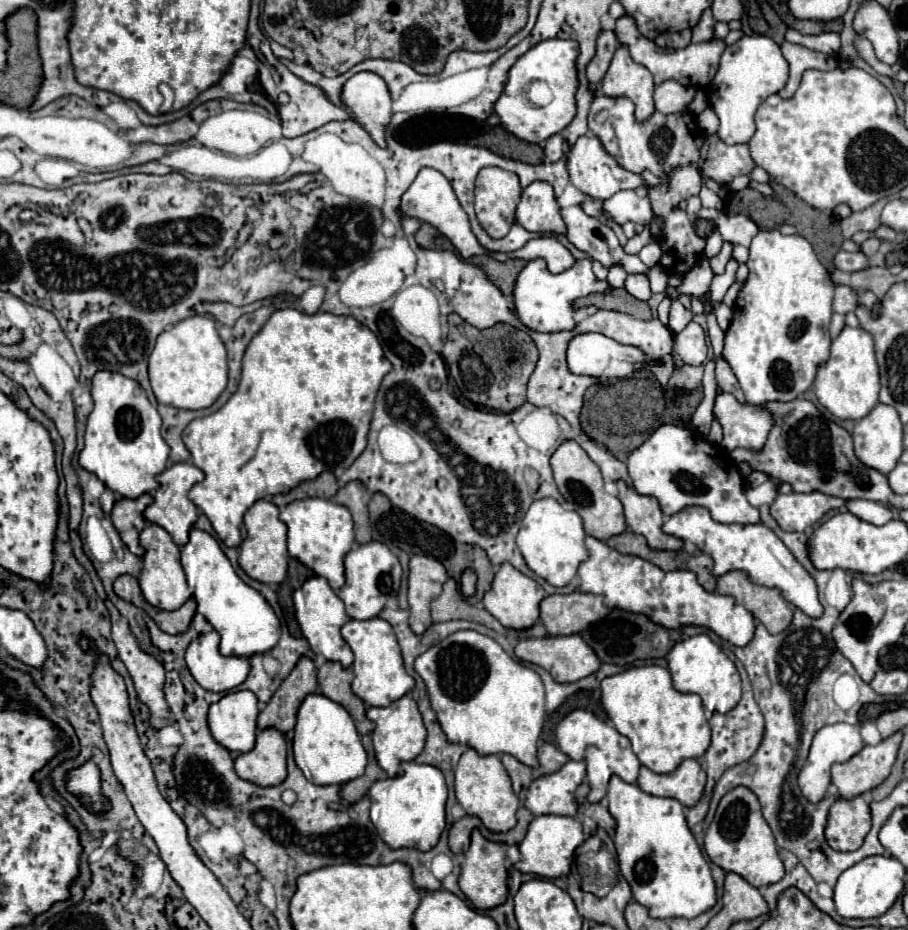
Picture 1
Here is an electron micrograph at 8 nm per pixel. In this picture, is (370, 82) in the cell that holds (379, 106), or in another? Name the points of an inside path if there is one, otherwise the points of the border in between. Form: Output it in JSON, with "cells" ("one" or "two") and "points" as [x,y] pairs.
{"cells":"one","points":[[379,94]]}

